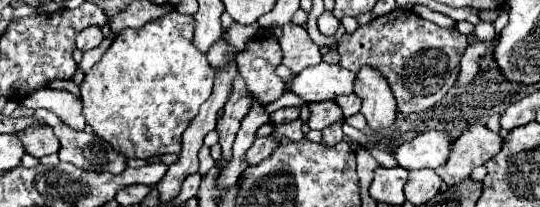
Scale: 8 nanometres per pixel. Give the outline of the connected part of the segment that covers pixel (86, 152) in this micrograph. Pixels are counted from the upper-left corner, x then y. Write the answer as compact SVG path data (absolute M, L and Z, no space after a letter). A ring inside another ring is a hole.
M36 109L34 115L44 119L54 129L54 135L60 139L60 161L74 163L76 167L88 171L122 173L126 169L126 159L120 157L120 153L116 153L112 145L108 145L102 137L86 131L76 131L64 125L58 115L46 109Z

